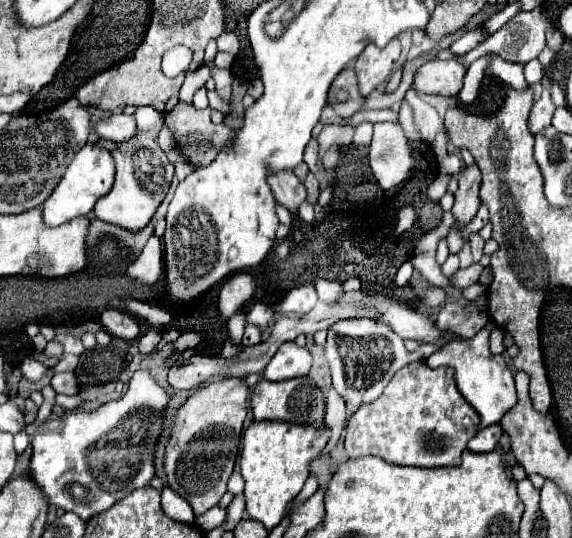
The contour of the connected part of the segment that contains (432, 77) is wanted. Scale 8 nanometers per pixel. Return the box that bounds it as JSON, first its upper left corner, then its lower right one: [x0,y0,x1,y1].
[414,60,466,96]

